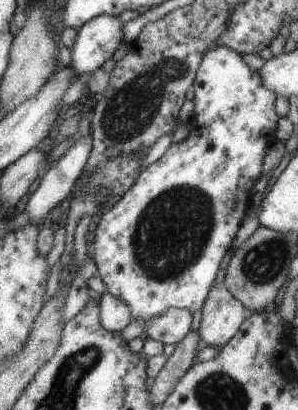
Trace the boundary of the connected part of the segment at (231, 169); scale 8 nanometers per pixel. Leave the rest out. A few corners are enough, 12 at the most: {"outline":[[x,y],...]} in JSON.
{"outline":[[215,46],[195,122],[94,220],[142,324],[202,308],[278,116]]}

